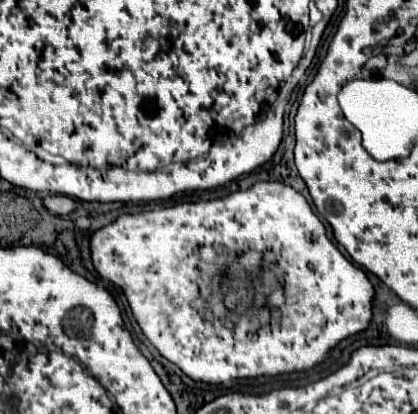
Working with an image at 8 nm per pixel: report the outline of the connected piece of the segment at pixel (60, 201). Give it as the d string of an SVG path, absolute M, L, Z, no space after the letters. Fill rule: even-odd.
M51 196L45 200L47 210L51 210L53 214L71 214L77 208L77 202L71 200L69 196Z

